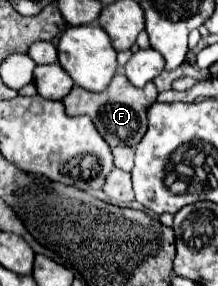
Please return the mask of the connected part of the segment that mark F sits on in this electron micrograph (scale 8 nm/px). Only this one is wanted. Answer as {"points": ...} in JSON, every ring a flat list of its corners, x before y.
{"points":[[117,73,105,91,91,93,87,89,73,87,71,93,63,99,63,103,65,103,67,115,89,115,97,131,101,133,101,137,111,147,117,147,117,145,135,147,147,131,147,109,155,103,155,99,157,99,155,83,147,83,143,89,137,89,129,83,129,79,123,73]]}

